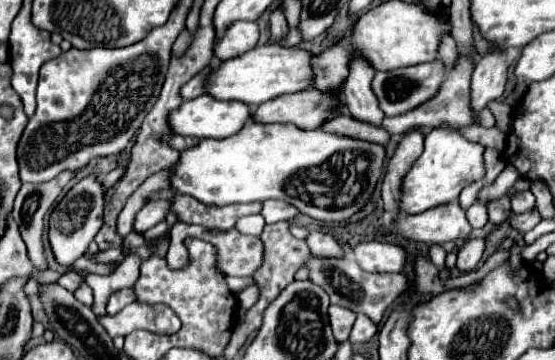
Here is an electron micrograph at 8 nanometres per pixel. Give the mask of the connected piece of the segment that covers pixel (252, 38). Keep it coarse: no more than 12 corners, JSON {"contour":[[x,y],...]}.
{"contour":[[234,21],[214,41],[214,57],[224,61],[250,51],[258,23]]}

